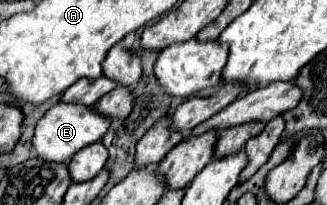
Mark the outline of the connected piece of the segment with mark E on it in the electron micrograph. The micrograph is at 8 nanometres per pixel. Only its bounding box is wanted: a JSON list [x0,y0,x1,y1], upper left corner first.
[32,103,110,163]

